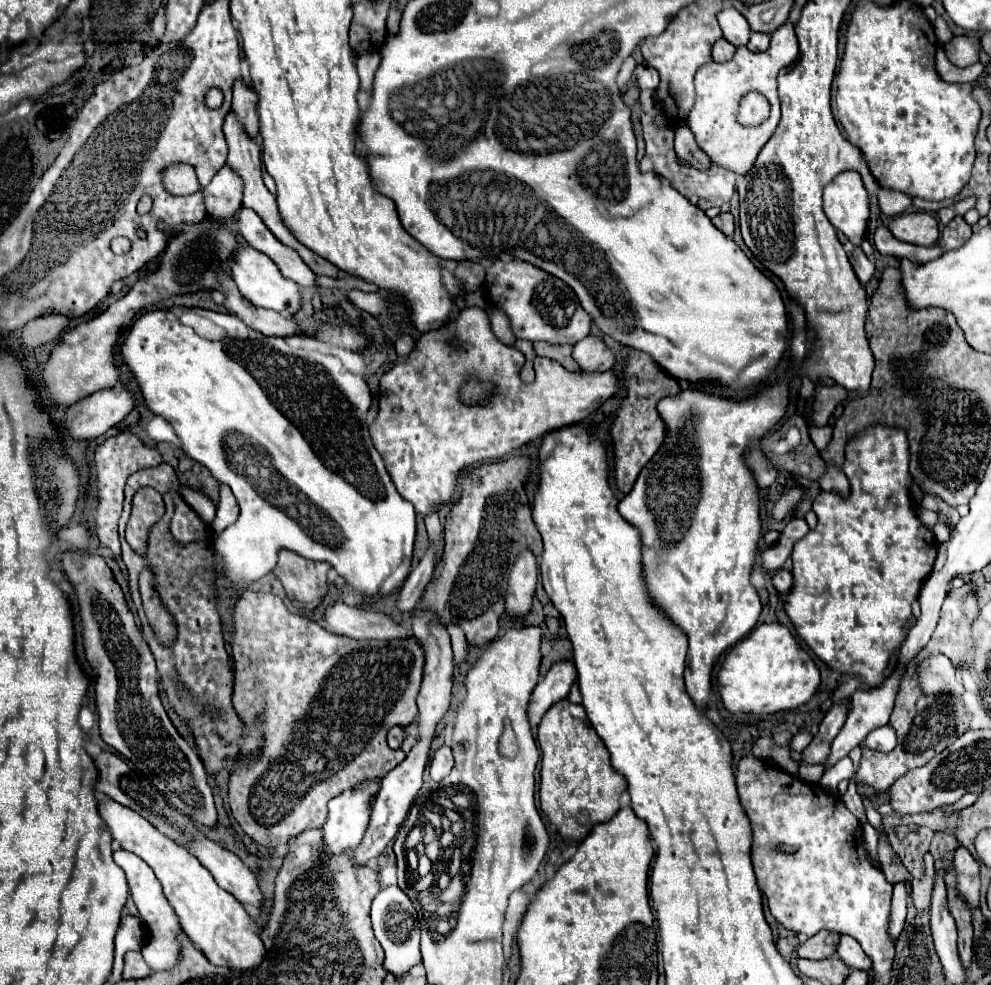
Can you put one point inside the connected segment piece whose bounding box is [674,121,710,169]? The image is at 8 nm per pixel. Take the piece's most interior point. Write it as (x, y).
(685, 145)

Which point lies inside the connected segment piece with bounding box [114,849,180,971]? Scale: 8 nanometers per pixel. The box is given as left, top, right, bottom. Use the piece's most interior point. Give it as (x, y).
(161, 951)

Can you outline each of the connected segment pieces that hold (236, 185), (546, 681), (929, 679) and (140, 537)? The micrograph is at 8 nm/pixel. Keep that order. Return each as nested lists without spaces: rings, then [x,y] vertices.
[[[224,165],[200,191],[204,193],[206,213],[216,221],[232,217],[242,205],[242,181],[228,165]]]
[[[558,661],[550,667],[550,671],[538,681],[532,699],[530,699],[530,707],[528,707],[528,715],[534,719],[544,717],[546,709],[550,709],[552,705],[556,705],[558,701],[566,699],[572,685],[576,683],[578,673],[574,669],[572,661]]]
[[[942,653],[920,661],[916,667],[916,677],[924,695],[964,695],[964,687],[958,679],[958,669]]]
[[[144,487],[134,495],[132,517],[126,527],[126,541],[138,555],[142,557],[146,555],[150,529],[162,519],[162,515],[164,515],[164,501],[158,491]]]

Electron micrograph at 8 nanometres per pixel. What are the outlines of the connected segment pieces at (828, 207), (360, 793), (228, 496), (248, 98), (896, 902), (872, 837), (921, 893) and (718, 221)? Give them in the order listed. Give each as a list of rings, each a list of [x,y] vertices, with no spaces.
[[[840,173],[824,187],[824,213],[836,229],[860,245],[870,217],[870,197],[860,173]]]
[[[366,781],[362,785],[358,785],[356,789],[344,791],[338,797],[334,797],[328,803],[328,819],[322,827],[322,843],[320,843],[320,851],[328,851],[328,855],[340,855],[346,853],[348,849],[354,849],[356,845],[360,845],[364,831],[368,827],[370,821],[370,809],[368,809],[368,801],[372,795],[376,795],[380,789],[380,781]]]
[[[220,485],[220,499],[218,499],[218,513],[212,523],[214,533],[222,533],[228,525],[232,525],[238,519],[238,503],[232,495],[232,489],[228,485]]]
[[[242,79],[234,85],[234,99],[232,99],[232,113],[236,113],[240,125],[244,127],[246,135],[254,139],[258,135],[258,115],[256,115],[258,97],[252,91],[252,85],[246,85]]]
[[[904,881],[894,885],[894,897],[892,897],[892,913],[890,913],[890,939],[896,941],[904,929],[906,921],[906,899],[908,891]]]
[[[868,822],[863,824],[863,839],[865,843],[865,847],[870,855],[870,858],[875,863],[877,868],[880,868],[880,863],[878,861],[878,833]]]
[[[929,852],[924,855],[924,866],[924,877],[912,881],[912,901],[920,915],[930,909],[930,893],[932,893],[932,885],[936,877],[934,858]]]
[[[720,213],[718,217],[712,219],[712,223],[728,237],[734,235],[734,219],[732,219],[732,213]]]

